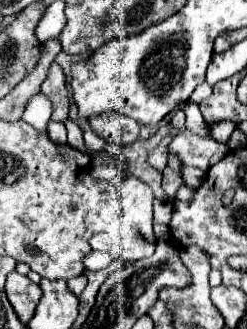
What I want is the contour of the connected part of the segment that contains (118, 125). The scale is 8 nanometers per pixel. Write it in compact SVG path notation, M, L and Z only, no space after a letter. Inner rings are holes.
M102 113L98 117L92 117L90 129L106 143L114 145L130 145L138 139L140 133L140 125L134 119L116 113Z

